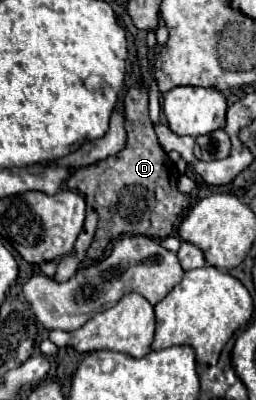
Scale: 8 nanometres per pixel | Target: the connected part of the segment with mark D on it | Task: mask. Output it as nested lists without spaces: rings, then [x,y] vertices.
[[[135,83],[123,99],[127,131],[125,147],[113,157],[107,157],[89,167],[75,169],[67,179],[67,187],[71,191],[83,193],[87,205],[99,215],[95,239],[87,249],[87,255],[91,259],[101,259],[109,243],[123,233],[165,239],[173,231],[181,215],[189,209],[191,197],[187,193],[179,193],[177,189],[179,171],[175,169],[175,163],[167,157],[163,147],[157,143],[157,135],[149,119],[147,99],[149,97],[143,83]]]

